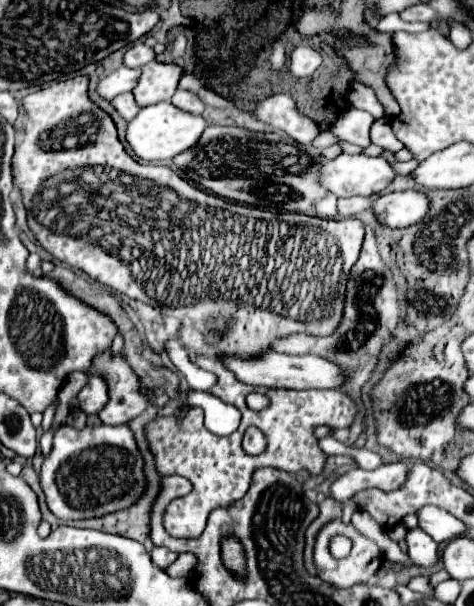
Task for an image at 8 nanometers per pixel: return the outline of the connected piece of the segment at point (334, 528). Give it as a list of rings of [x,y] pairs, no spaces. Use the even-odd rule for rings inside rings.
[[[334,519],[334,521],[330,521],[330,523],[318,533],[318,537],[316,537],[314,563],[316,563],[316,567],[318,567],[318,577],[320,577],[320,579],[324,579],[326,583],[332,583],[332,585],[336,585],[336,587],[350,587],[350,585],[356,585],[356,583],[368,583],[368,579],[370,579],[370,577],[378,571],[378,567],[382,565],[382,553],[380,553],[378,545],[376,545],[372,539],[360,535],[352,525],[344,525],[342,521]],[[336,535],[344,535],[344,537],[348,537],[348,539],[352,541],[352,549],[350,549],[348,557],[344,557],[344,559],[334,559],[334,557],[330,555],[330,547],[328,547],[328,545],[330,545],[330,539],[336,537]]]

